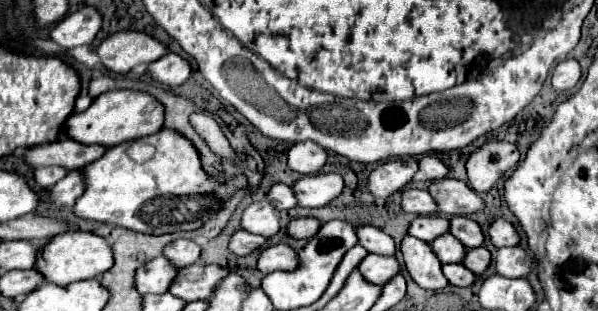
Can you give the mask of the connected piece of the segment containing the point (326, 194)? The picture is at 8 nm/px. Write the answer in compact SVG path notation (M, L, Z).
M315 174L303 176L293 184L297 206L303 208L321 208L337 198L343 190L341 174Z

